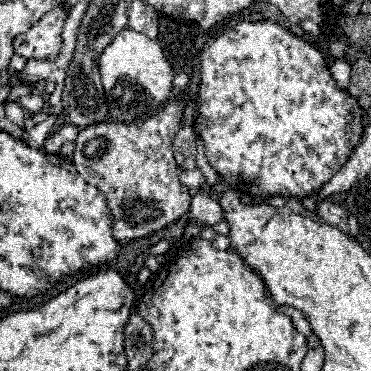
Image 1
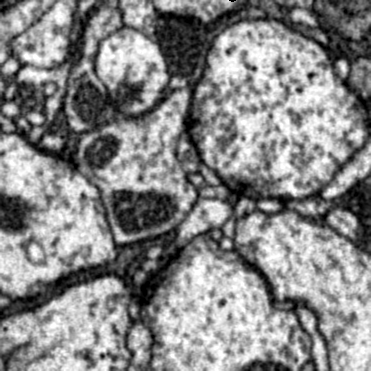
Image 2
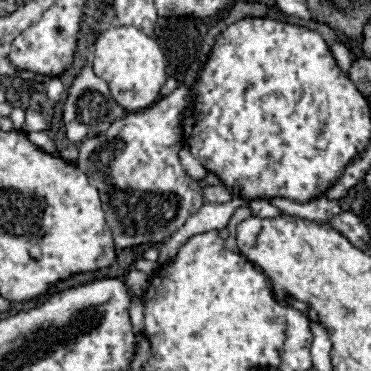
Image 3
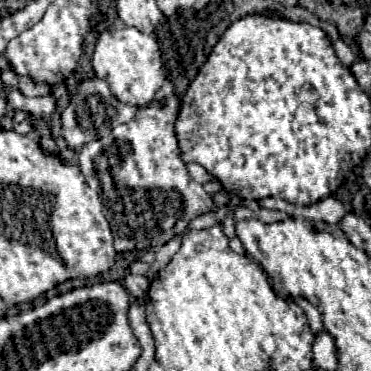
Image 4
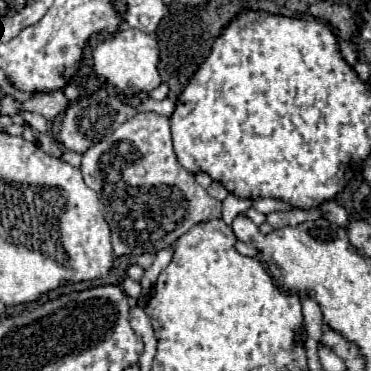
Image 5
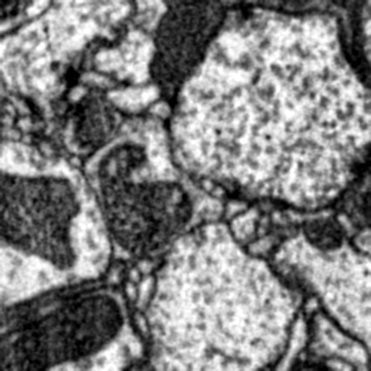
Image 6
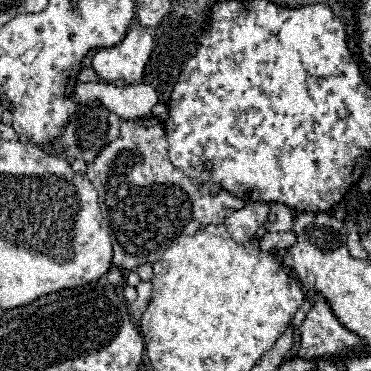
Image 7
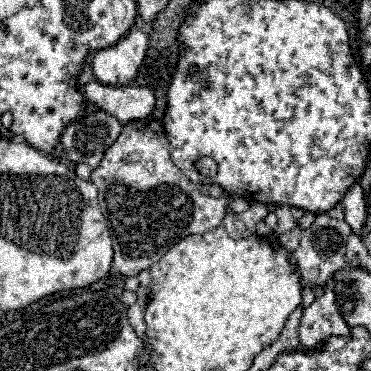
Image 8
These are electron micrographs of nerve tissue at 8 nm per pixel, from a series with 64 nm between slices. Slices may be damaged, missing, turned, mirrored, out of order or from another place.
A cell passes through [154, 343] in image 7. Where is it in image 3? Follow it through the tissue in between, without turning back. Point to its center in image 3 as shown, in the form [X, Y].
[217, 335]

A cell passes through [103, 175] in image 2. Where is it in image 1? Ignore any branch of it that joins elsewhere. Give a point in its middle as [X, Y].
[132, 164]

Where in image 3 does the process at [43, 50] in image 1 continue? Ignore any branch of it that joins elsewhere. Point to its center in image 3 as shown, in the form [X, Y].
[48, 49]

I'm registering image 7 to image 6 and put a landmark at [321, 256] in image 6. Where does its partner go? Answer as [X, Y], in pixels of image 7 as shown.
[321, 256]

